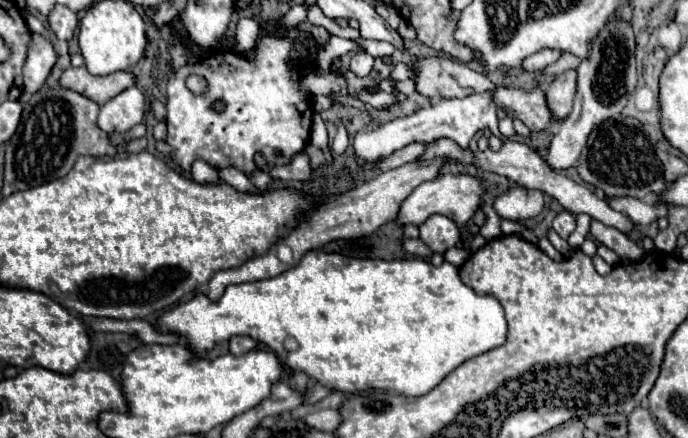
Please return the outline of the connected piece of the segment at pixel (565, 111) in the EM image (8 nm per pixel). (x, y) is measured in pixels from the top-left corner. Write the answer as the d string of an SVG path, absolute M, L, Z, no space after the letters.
M574 70L562 72L560 76L556 76L556 80L552 80L552 84L548 84L546 100L548 100L548 108L552 108L554 122L562 122L570 114L574 94L576 94L576 72Z

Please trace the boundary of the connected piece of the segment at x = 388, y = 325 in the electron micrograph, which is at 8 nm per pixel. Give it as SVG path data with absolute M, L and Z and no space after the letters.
M312 250L312 252L304 254L304 258L300 260L298 266L282 272L276 278L238 284L238 286L228 286L224 296L218 302L210 302L206 298L206 294L196 294L190 302L184 302L184 304L176 306L174 310L170 310L168 314L164 314L158 320L158 328L184 336L188 340L190 350L196 356L202 356L214 344L218 344L222 340L230 340L232 336L250 336L250 338L254 338L258 342L264 342L280 358L280 362L284 366L288 366L292 372L304 370L310 378L316 378L320 384L324 384L328 388L336 388L336 390L342 390L342 392L378 388L378 390L390 390L390 392L404 394L404 396L424 396L424 394L428 394L434 386L438 386L446 378L446 374L450 374L462 362L466 362L466 360L470 360L474 356L480 356L480 354L484 354L484 352L488 352L492 348L502 346L504 340L506 340L506 332L508 332L508 324L506 324L506 318L504 318L502 304L494 296L476 294L470 286L466 286L458 276L458 268L452 266L450 262L444 262L442 266L432 266L430 262L418 260L418 258L414 258L414 260L390 260L390 262L378 260L378 258L376 260L370 260L370 258L360 260L360 258L346 258L346 256L340 256L340 254L318 252L318 250Z

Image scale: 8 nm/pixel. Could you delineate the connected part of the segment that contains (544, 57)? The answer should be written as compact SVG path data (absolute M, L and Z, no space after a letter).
M540 50L540 52L536 52L536 54L532 54L532 56L528 56L526 60L524 60L524 64L522 64L522 70L526 70L526 72L538 72L538 70L544 70L548 64L552 64L552 62L556 62L560 58L560 52L558 50Z

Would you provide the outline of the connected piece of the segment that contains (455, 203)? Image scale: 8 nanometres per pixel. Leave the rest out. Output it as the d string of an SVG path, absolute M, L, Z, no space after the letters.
M442 174L434 180L422 182L404 202L398 212L396 222L400 224L414 224L420 226L428 216L432 214L444 214L450 220L454 220L458 226L466 226L476 210L480 208L480 198L486 194L486 184L482 178L470 176L470 174Z

